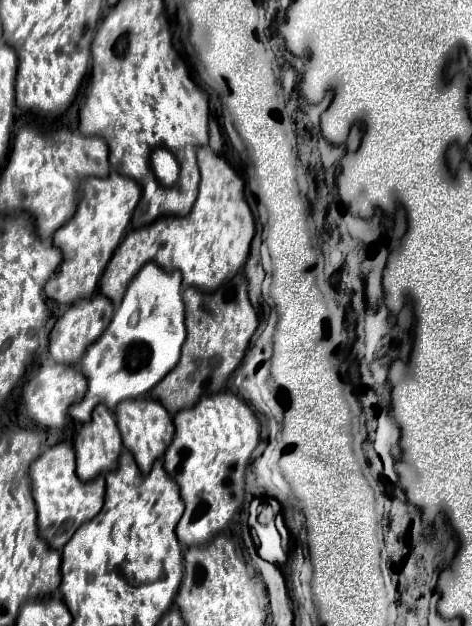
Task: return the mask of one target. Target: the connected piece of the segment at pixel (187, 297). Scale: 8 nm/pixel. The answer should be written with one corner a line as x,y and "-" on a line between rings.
241,270
229,282
221,284
215,292
209,294
197,288
185,288
183,302
189,338
185,340
185,350
181,350
181,362
177,364
177,370
169,374
169,378
163,378
149,392
149,396
159,400
171,414
181,408
193,406
203,394
219,392
227,382
229,374
241,362
249,340
257,328
257,312
249,304
247,280

